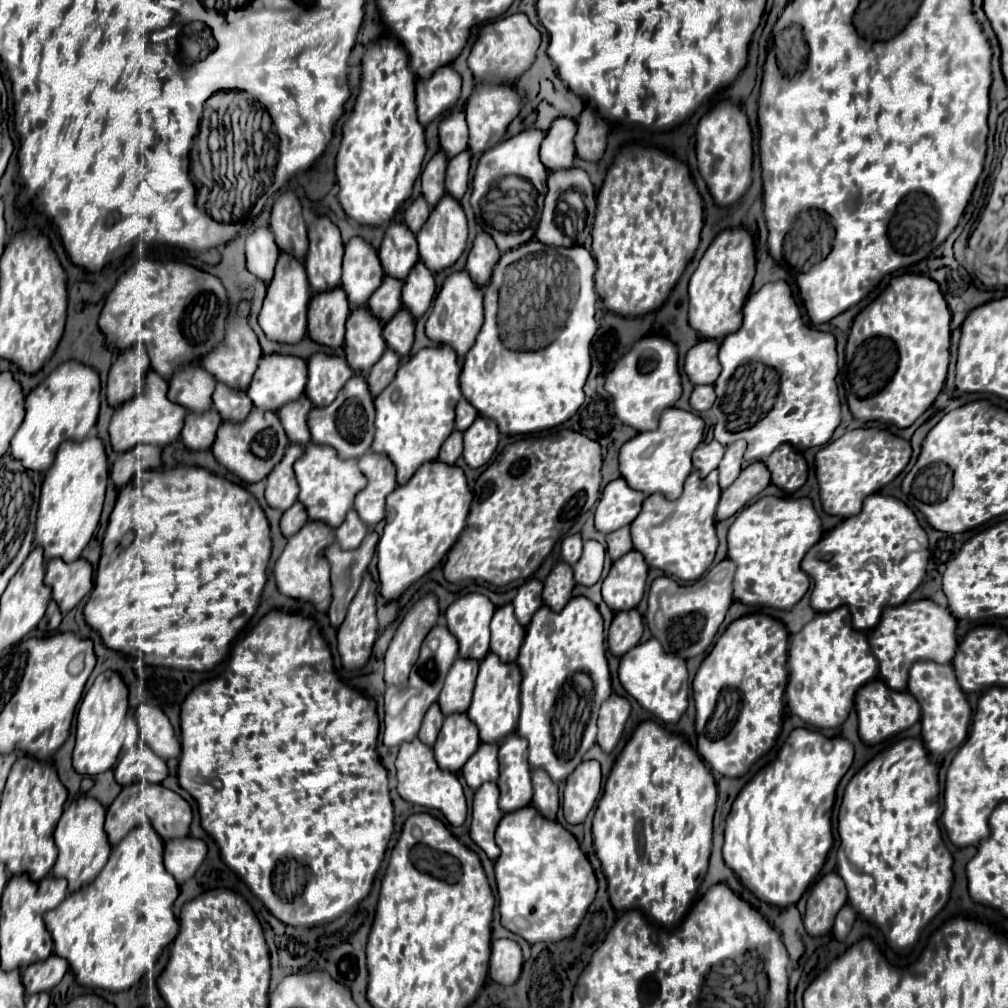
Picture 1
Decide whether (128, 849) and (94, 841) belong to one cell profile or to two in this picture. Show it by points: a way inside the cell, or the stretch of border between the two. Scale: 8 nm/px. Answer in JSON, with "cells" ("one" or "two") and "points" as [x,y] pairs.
{"cells":"two","points":[[73,892],[85,887],[85,884],[90,884],[93,880],[96,880],[96,877],[100,875],[101,870],[108,862],[112,847]]}

